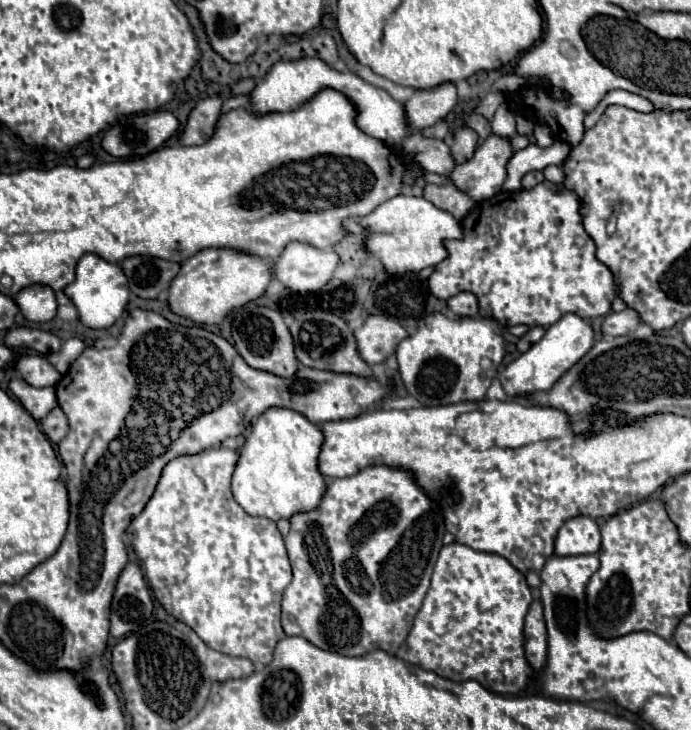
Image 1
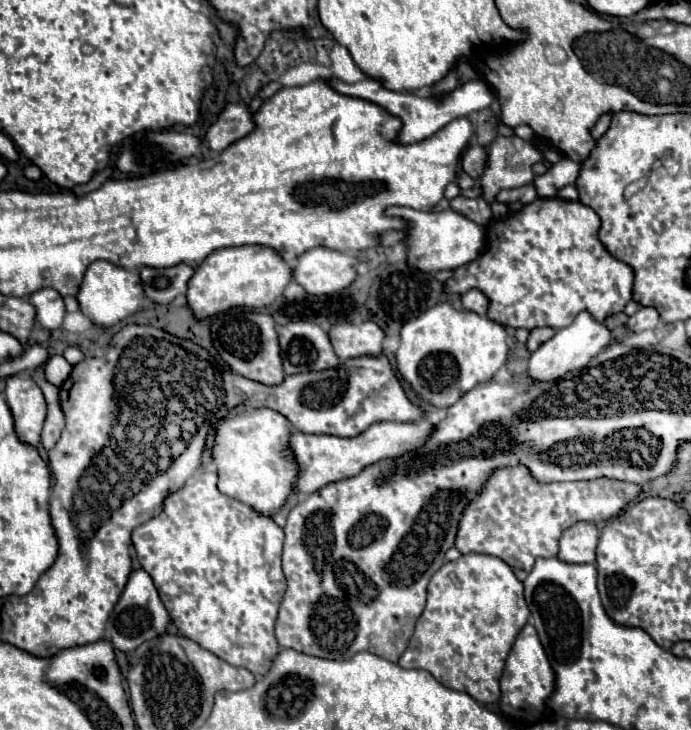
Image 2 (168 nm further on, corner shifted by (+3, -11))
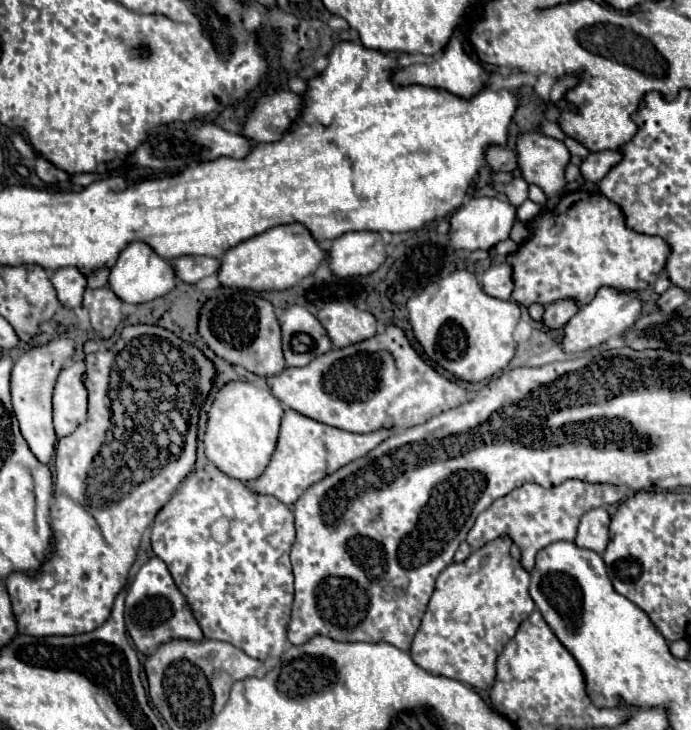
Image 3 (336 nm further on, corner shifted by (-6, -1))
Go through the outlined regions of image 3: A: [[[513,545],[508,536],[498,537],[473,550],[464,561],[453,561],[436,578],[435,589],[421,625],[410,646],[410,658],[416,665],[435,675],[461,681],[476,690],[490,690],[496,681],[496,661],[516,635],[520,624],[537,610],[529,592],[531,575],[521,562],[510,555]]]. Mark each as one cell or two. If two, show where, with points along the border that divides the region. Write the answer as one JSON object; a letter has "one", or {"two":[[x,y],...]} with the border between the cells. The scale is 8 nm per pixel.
{"A":"one"}

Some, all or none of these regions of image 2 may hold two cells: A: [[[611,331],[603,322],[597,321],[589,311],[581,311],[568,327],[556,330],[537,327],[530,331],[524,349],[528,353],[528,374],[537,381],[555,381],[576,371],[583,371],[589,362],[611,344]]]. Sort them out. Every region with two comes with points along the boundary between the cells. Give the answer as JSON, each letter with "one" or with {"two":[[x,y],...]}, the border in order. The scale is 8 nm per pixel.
{"A":{"two":[[556,330],[552,336],[534,351],[528,353]]}}

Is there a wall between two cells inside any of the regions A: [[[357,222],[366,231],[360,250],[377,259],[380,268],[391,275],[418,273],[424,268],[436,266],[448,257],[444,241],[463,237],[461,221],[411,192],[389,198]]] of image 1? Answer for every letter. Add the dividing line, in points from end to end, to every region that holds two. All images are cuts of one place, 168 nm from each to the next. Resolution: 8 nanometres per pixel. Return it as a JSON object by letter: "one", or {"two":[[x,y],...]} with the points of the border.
{"A":"one"}

